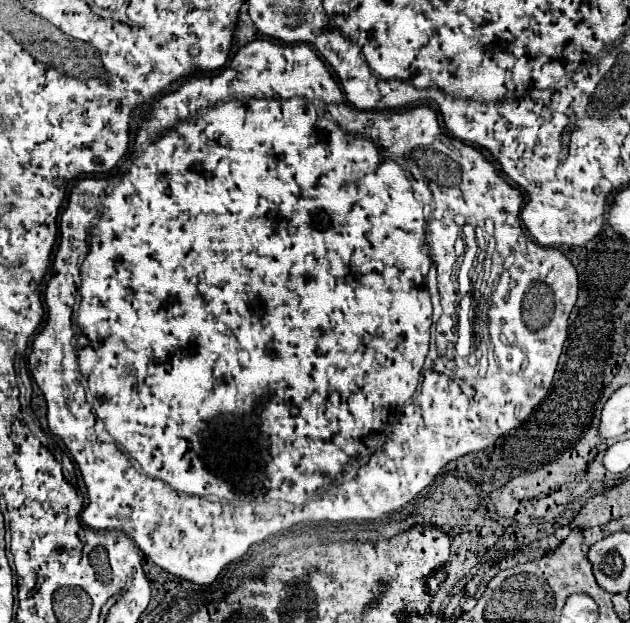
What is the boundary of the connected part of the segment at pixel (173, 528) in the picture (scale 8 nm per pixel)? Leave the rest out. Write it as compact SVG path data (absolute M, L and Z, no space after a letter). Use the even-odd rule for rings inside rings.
M254 40L254 42L250 42L250 44L246 44L246 46L242 46L242 48L240 48L240 50L238 50L238 52L236 52L236 56L234 56L234 58L232 58L232 62L230 62L230 64L236 64L236 66L230 66L230 68L226 68L226 70L222 70L222 72L220 72L220 74L214 74L214 75L213 75L213 76L210 76L210 77L208 77L208 76L206 76L206 75L195 75L195 76L193 76L193 78L192 78L192 77L187 77L187 78L185 78L185 82L184 82L184 80L183 80L183 82L182 82L182 85L181 85L181 87L180 87L180 88L179 88L179 89L178 89L178 90L177 90L177 91L175 91L175 92L173 92L173 93L174 93L174 95L172 95L172 96L171 96L171 97L170 97L170 94L168 94L168 96L162 96L162 100L160 100L160 102L158 102L158 103L157 103L157 104L156 104L156 102L152 102L152 104L150 104L150 110L152 110L152 112L150 112L150 114L152 114L152 120L146 120L146 122L144 122L144 124L142 124L142 126L140 126L140 132L138 132L138 133L137 133L137 138L136 138L136 140L135 140L135 145L134 145L134 150L135 150L135 151L134 151L134 152L136 152L136 156L134 156L134 158L132 158L132 162L130 162L130 164L128 164L128 170L126 170L126 172L124 172L124 176L122 176L122 178L120 178L120 180L118 180L118 184L116 184L116 186L114 186L114 188L112 188L112 192L108 192L108 200L104 200L104 196L106 196L106 188L108 188L108 182L106 182L106 180L102 180L102 178L82 178L82 180L78 180L78 184L76 184L76 186L74 186L74 188L72 188L72 192L70 192L70 198L68 198L68 206L66 206L66 210L64 210L64 214L62 214L62 218L60 218L60 234L62 234L62 238L60 238L60 246L58 246L58 252L56 252L56 258L54 258L54 264L52 264L52 268L54 268L54 270L52 270L52 278L50 278L50 280L48 280L48 286L46 286L46 294L44 294L44 296L46 296L46 304L48 304L48 320L46 320L46 326L44 326L44 330L42 330L42 332L40 332L40 334L38 334L38 336L36 336L36 340L34 340L34 344L32 344L32 352L30 352L30 356L28 356L28 368L30 368L30 374L32 374L32 378L34 378L34 380L36 380L36 384L38 384L38 386L40 386L40 390L42 390L42 394L44 394L44 398L46 398L46 404L48 404L48 426L50 426L50 430L52 430L52 432L54 432L54 434L56 434L56 436L60 436L60 438L62 438L62 440L64 440L64 444L66 444L66 446L68 446L68 450L70 450L70 454L72 454L72 456L74 456L74 460L76 460L76 464L78 464L78 468L80 468L80 472L82 472L82 478L84 478L84 482L86 482L86 488L88 488L88 498L90 498L90 502L88 502L88 506L86 506L86 508L84 508L84 510L82 510L82 514L80 514L80 516L82 516L82 522L84 522L84 524L86 524L86 526L88 526L88 528L94 528L94 530L122 530L122 532L126 532L126 534L128 534L128 538L130 538L130 540L134 540L134 544L136 544L136 546L138 546L138 548L140 548L140 550L142 550L142 552L144 552L144 556L146 556L146 558L148 558L148 560L152 560L152 562L154 562L154 564L156 564L156 566L160 566L160 568L162 568L162 570L166 570L166 572L170 572L170 574L172 574L172 576L176 576L176 578L182 578L182 580L188 580L188 582L194 582L194 584L212 584L212 582L214 582L214 580L216 580L216 576L218 576L218 574L220 574L220 570L222 570L222 568L224 568L224 566L226 566L226 564L230 564L230 562L234 562L234 560L238 560L238 558L240 558L240 556L244 556L244 554L246 554L246 550L248 550L248 548L250 548L250 546L252 546L252 544L256 544L256 542L262 542L262 540L264 540L264 538L266 538L266 536L270 536L270 534L274 534L274 532L294 532L294 534L296 534L296 532L302 532L302 528L304 528L304 526L310 526L310 524L362 524L362 522L374 522L374 520L376 520L376 518L380 518L380 516L382 516L382 514L388 514L388 512L392 512L392 510L398 510L398 508L402 508L402 506L404 506L404 504L408 504L408 502L410 502L410 500L412 500L412 498L416 498L416 496L418 496L418 494L420 494L420 492L422 492L422 490L424 490L424 488L426 488L426 486L428 486L428 484L430 484L430 482L432 482L432 480L434 480L434 478L436 478L436 474L438 474L438 472L440 472L440 470L442 470L442 468L444 468L444 466L446 466L446 464L448 464L448 462L452 462L452 460L458 460L458 458L462 458L462 456L466 456L466 454L470 454L470 452L480 452L480 450L486 450L486 448L490 448L490 446L494 446L494 442L496 442L496 440L498 440L498 438L500 438L500 436L502 436L502 434L506 434L506 432L510 432L510 428L512 428L512 430L514 430L514 428L516 428L516 424L520 424L520 420L526 420L526 418L528 418L528 414L530 414L530 412L532 412L532 410L534 410L534 408L536 408L536 406L538 406L538 404L540 404L540 402L542 402L542 398L544 398L544 396L546 396L546 394L548 394L548 390L550 390L550 386L552 386L552 380L554 380L554 374L556 374L556 368L558 368L558 360L560 360L560 354L562 354L562 348L564 348L564 342L566 342L566 330L568 330L568 316L570 316L570 310L572 310L572 308L574 308L574 302L576 302L576 294L578 294L578 274L576 274L576 270L574 270L574 266L572 266L572 264L570 264L570 260L568 260L568 258L566 258L566 256L564 256L564 254L562 254L562 252L560 252L560 250L556 250L556 248L554 248L554 250L552 250L552 248L542 248L542 246L540 246L540 244L534 244L534 242L528 242L528 244L526 244L526 240L524 240L524 242L522 242L522 244L518 244L518 240L520 240L520 236L522 236L522 226L520 226L520 216L518 216L518 214L520 214L520 204L522 204L522 198L520 198L520 196L522 196L522 194L520 194L520 192L518 192L518 190L514 190L514 188L512 188L512 186L510 186L510 184L508 184L508 182L506 182L506 180L504 180L504 178L500 178L500 176L498 176L498 174L496 174L496 170L494 170L494 166L492 166L492 164L490 164L490 162L488 162L488 160L486 160L486 158L484 158L484 156L482 156L482 154L480 154L480 152L478 152L478 150L476 150L476 148L472 148L472 146L468 146L468 144L464 144L464 142L460 142L460 144L458 144L458 140L456 140L456 138L450 138L450 136L446 136L446 134L442 134L442 130L440 130L440 126L438 126L438 120L436 120L436 118L438 118L438 116L436 116L436 112L434 112L434 110L432 110L432 108L430 108L430 106L418 106L418 108L410 108L410 110L404 110L404 112L402 112L402 114L396 114L396 112L360 112L360 110L354 110L354 108L352 108L352 106L348 106L348 104L346 104L346 102L344 102L344 96L342 96L342 90L340 90L340 88L338 88L338 84L336 84L336 80L334 80L334 78L332 78L332 74L330 74L330 72L328 72L328 68L326 68L326 64L324 64L324 62L322 62L322 60L320 60L320 58L318 58L318 54L314 54L314 50L312 50L312 48L310 48L310 46L306 46L306 44L300 44L300 46L286 46L286 48L284 48L284 46L282 46L282 44L274 44L274 42L270 42L270 40ZM276 52L280 52L280 74L276 74L276 64L272 64L272 62L276 62ZM278 94L280 94L280 98L282 98L282 100L252 100L252 98L272 98L272 96L278 96ZM432 218L434 218L434 220L442 220L442 218L444 218L444 224L440 224L440 228L444 228L444 232L460 232L460 230L462 230L462 227L463 227L463 225L464 225L464 224L465 224L465 223L466 223L466 224L475 224L475 225L474 225L474 238L476 238L476 234L475 234L475 230L476 230L476 228L475 228L475 227L478 227L478 226L479 226L479 227L480 227L480 238L481 238L481 241L480 241L480 243L478 243L478 242L477 242L477 241L476 241L476 250L477 250L477 253L476 253L476 258L475 258L475 260L478 260L478 258L480 258L480 256L481 256L481 255L482 255L482 254L483 254L483 253L481 253L481 251L482 251L482 250L486 250L486 246L488 246L488 260L492 260L492 268L488 268L488 276L492 276L492 304L488 304L488 340L492 340L492 350L490 350L490 352L488 352L488 356L484 356L484 364L480 364L480 348L476 348L476 337L475 337L475 333L474 333L474 330L472 330L472 328L474 328L474 324L462 324L462 322L461 322L461 323L460 323L460 324L459 324L459 325L458 325L458 328L457 328L457 331L456 331L456 330L455 330L455 328L456 328L456 326L457 326L457 318L456 318L456 316L455 316L455 315L456 315L456 314L457 314L457 313L456 313L456 310L457 310L457 307L456 307L456 306L454 306L454 304L452 304L452 300L454 300L454 292L455 292L455 291L456 291L456 283L455 283L455 281L454 281L454 278L452 278L452 277L453 277L453 276L454 276L454 275L455 275L455 274L454 274L454 272L457 272L457 271L458 271L458 269L459 269L459 264L456 264L456 266L454 266L454 260L444 260L444 252L440 252L440 244L436 244L436 256L432 256L432 246L430 246L430 244L428 244L428 236L426 236L426 238L424 238L424 230L426 230L426 228L428 228L428 222L430 222L430 220L432 220ZM489 218L490 218L490 219L491 219L491 220L492 220L492 221L493 221L493 220L494 220L494 225L493 225L493 222L492 222L492 224L490 224L490 223L489 223L489 225L488 225L488 223L487 223L487 222L486 222L486 221L487 221L487 220L488 220L488 219L489 219ZM426 242L427 242L427 245L428 245L428 247L429 247L429 251L430 251L430 257L431 257L431 260L432 260L432 261L433 261L433 262L434 262L434 264L435 264L435 265L436 265L436 269L437 269L437 275L438 275L438 287L439 287L439 294L440 294L440 302L441 302L441 306L442 306L442 308L443 308L443 314L442 314L442 316L441 316L441 317L440 317L440 319L439 319L439 321L438 321L438 323L437 323L437 325L436 325L436 331L437 331L437 335L453 335L453 336L456 336L456 335L457 335L457 334L458 334L458 341L457 341L457 342L456 342L456 344L455 344L455 345L454 345L454 349L455 349L455 352L456 352L456 354L457 354L457 355L459 355L459 356L461 356L461 357L469 357L469 360L470 360L470 361L471 361L471 366L470 366L470 365L468 365L468 366L453 366L453 376L446 376L446 374L434 374L434 372L432 372L432 370L430 370L430 379L429 379L429 377L427 377L427 376L426 376L426 377L425 377L425 376L423 376L423 375L422 375L422 371L423 371L423 369L424 369L424 367L425 367L425 360L426 360L426 354L428 354L428 340L430 340L430 324L432 324L432 304L430 304L430 294L428 294L428 288L426 288L426 274L428 274L428 266L430 266L430 258L428 258L428 248L426 248ZM496 252L506 252L506 256L510 256L510 260L512 260L512 262L510 262L510 264L508 264L508 260L506 260L506 264L504 264L504 262L502 262L502 258L498 258L498 256L496 256Z

